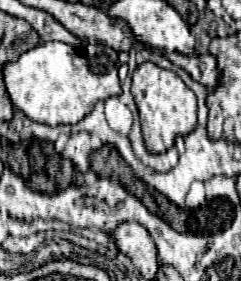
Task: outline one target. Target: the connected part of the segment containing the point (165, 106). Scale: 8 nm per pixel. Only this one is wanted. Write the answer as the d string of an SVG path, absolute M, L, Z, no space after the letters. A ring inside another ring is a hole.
M144 62L142 66L138 66L132 76L132 96L140 112L142 136L150 154L166 152L174 146L176 136L186 136L198 126L196 96L182 82L182 78L170 70L162 70L152 62Z

